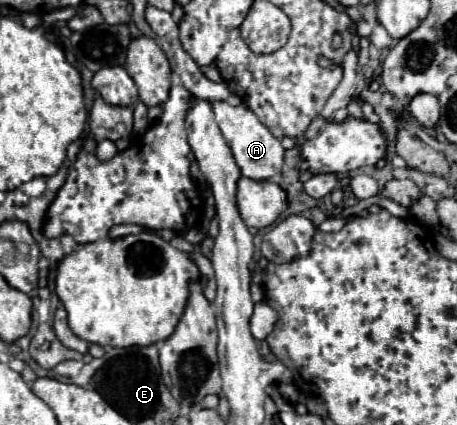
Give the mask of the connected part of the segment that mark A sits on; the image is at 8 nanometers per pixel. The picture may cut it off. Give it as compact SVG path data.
M219 101L219 103L213 103L213 111L215 111L215 119L219 123L219 129L223 131L223 137L227 141L227 145L231 147L235 163L239 165L243 177L249 177L255 181L265 181L279 173L279 169L283 165L285 149L283 149L281 141L275 139L271 135L271 131L255 117L255 113L251 113L251 109L247 109L247 105L233 107L227 101Z

